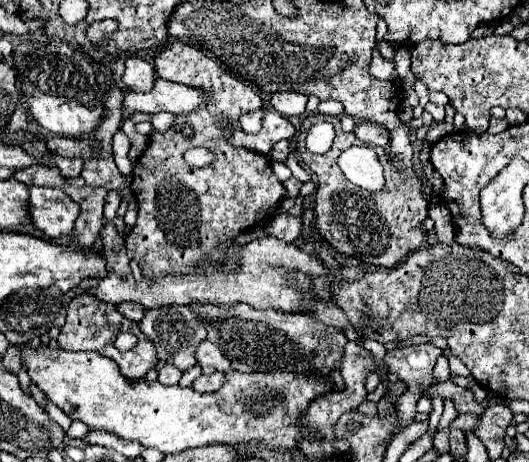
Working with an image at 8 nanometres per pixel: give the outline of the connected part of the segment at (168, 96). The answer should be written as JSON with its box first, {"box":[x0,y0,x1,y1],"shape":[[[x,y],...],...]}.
{"box":[124,77,208,115],"shape":[[[158,77],[152,91],[148,93],[128,91],[124,97],[124,107],[142,113],[168,111],[174,115],[186,115],[194,111],[200,103],[206,103],[206,99],[208,95],[196,87],[186,87]]]}

